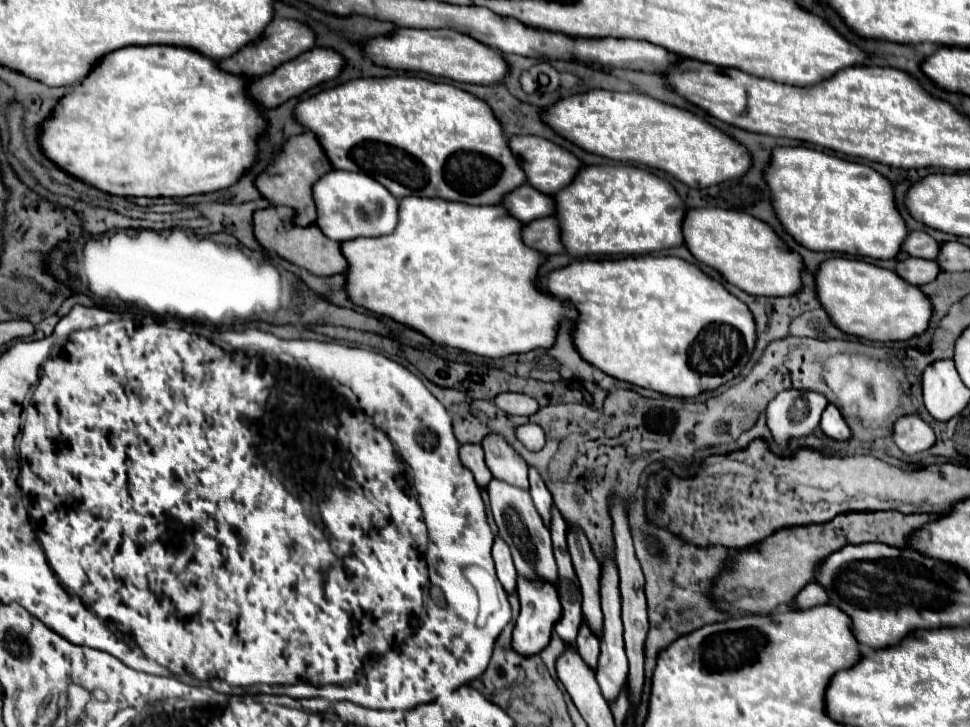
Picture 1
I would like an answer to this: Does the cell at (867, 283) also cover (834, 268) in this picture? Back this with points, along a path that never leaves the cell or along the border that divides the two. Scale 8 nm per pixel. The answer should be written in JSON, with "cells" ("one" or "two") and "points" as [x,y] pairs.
{"cells":"one","points":[[849,274]]}

